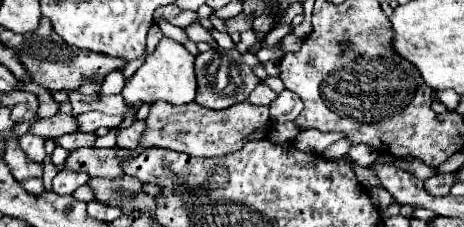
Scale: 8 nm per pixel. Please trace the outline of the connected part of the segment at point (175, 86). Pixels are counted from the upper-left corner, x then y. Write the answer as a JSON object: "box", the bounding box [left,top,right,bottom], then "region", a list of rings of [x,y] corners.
{"box":[122,38,196,104],"region":[[[162,38],[156,52],[150,54],[146,58],[146,62],[140,66],[140,70],[126,82],[122,96],[124,102],[128,104],[136,104],[136,102],[158,102],[158,100],[166,100],[172,104],[190,104],[196,98],[196,76],[194,76],[194,60],[196,56],[192,56],[182,44],[170,40],[170,38]]]}

